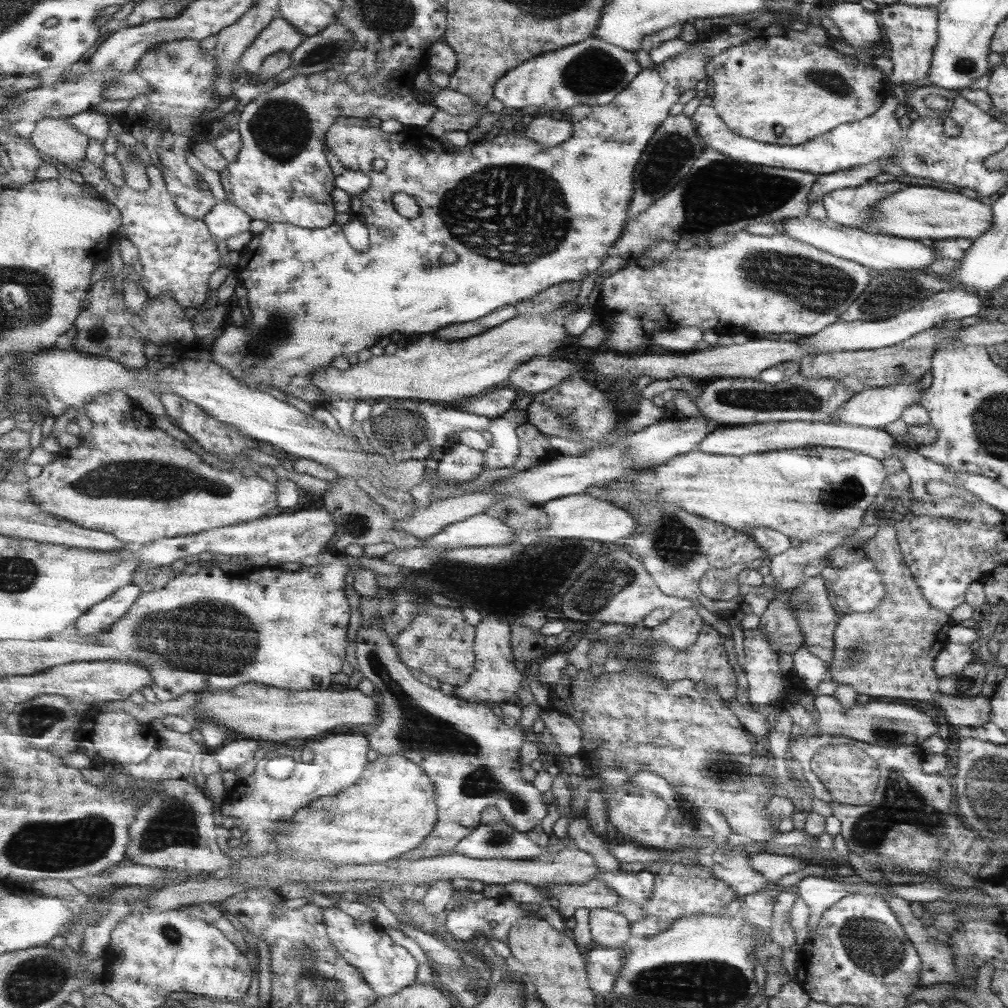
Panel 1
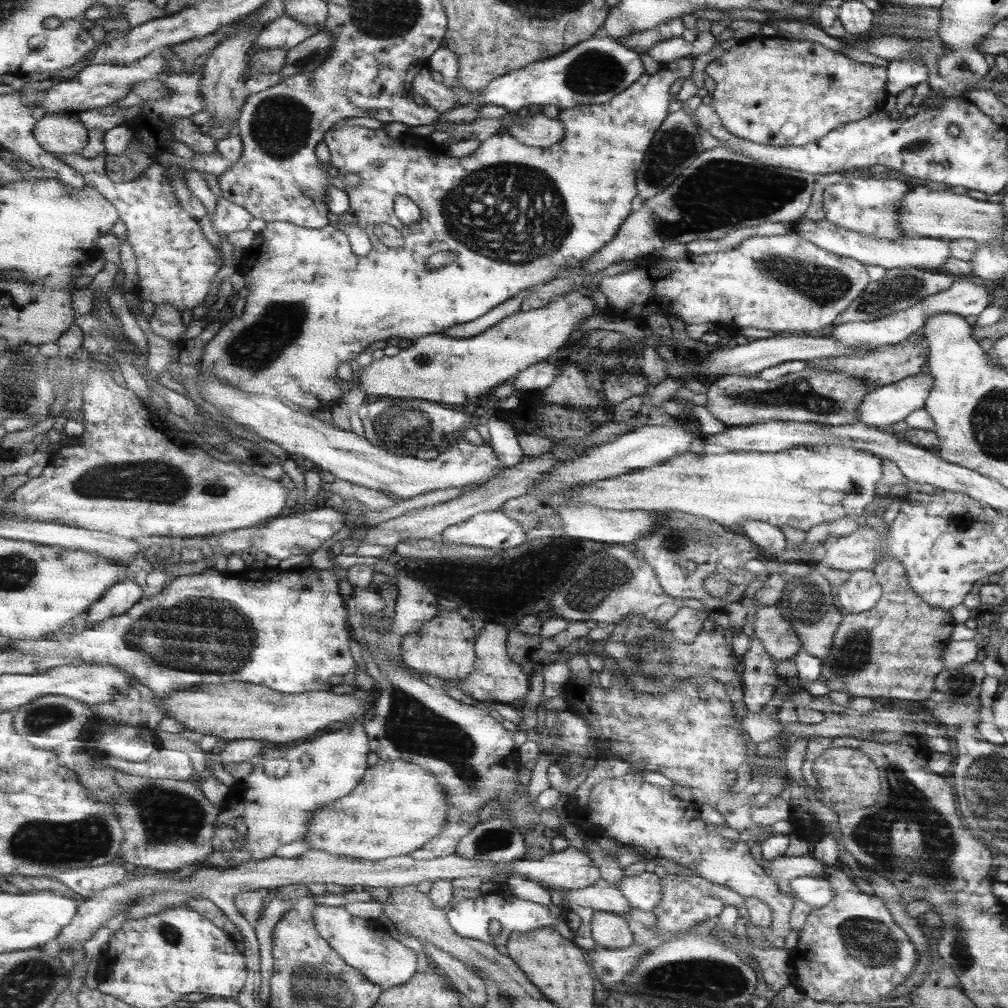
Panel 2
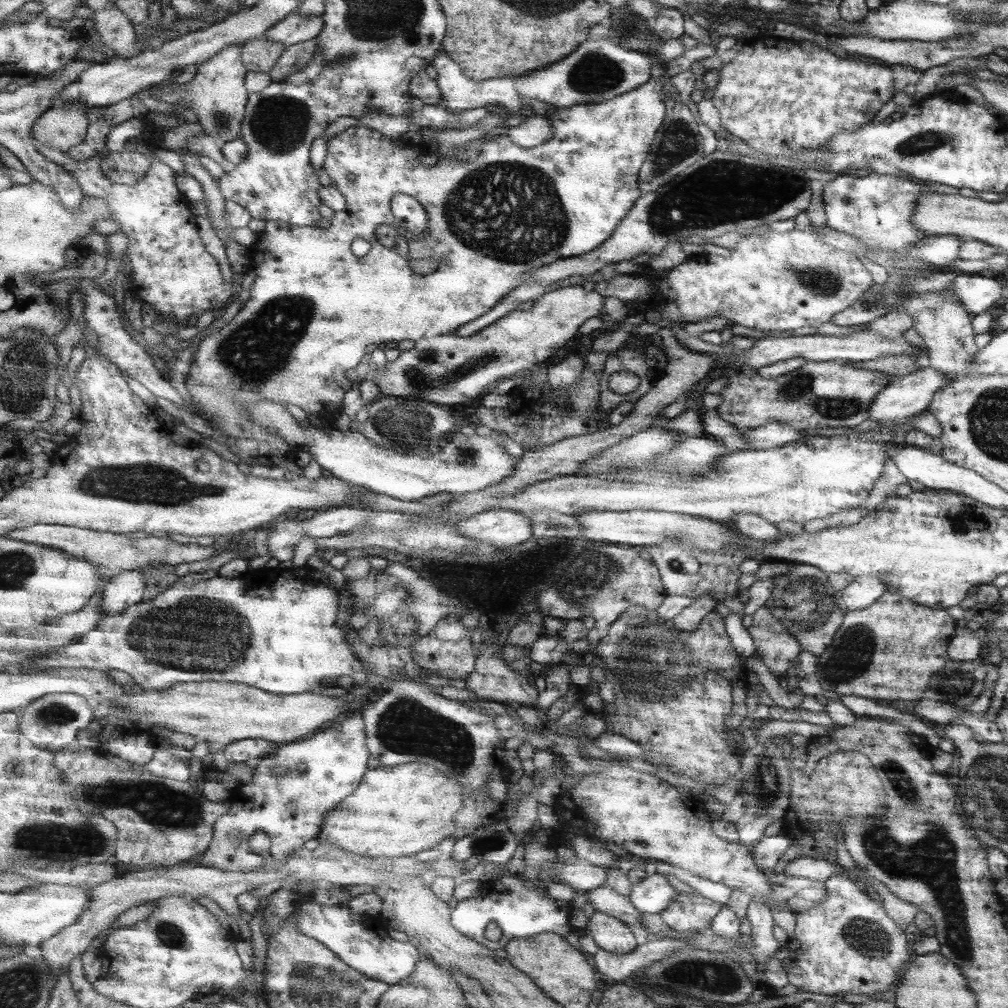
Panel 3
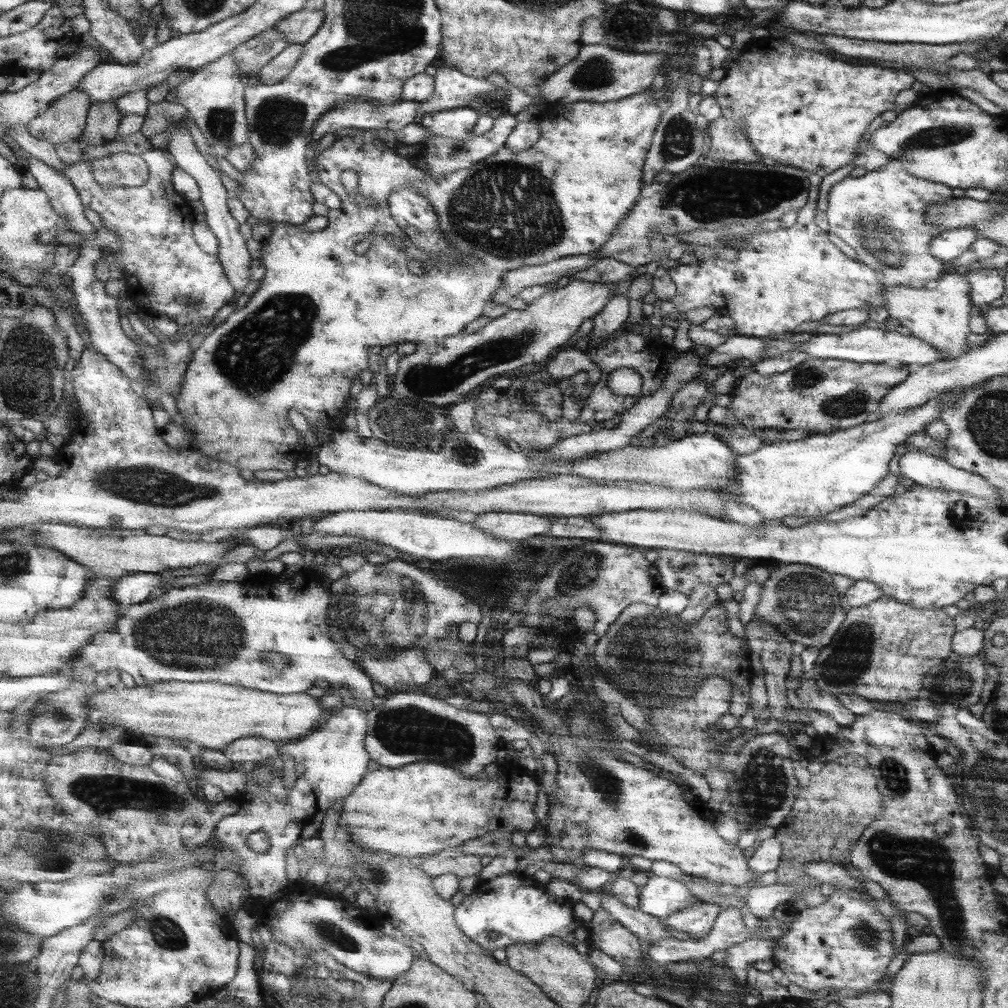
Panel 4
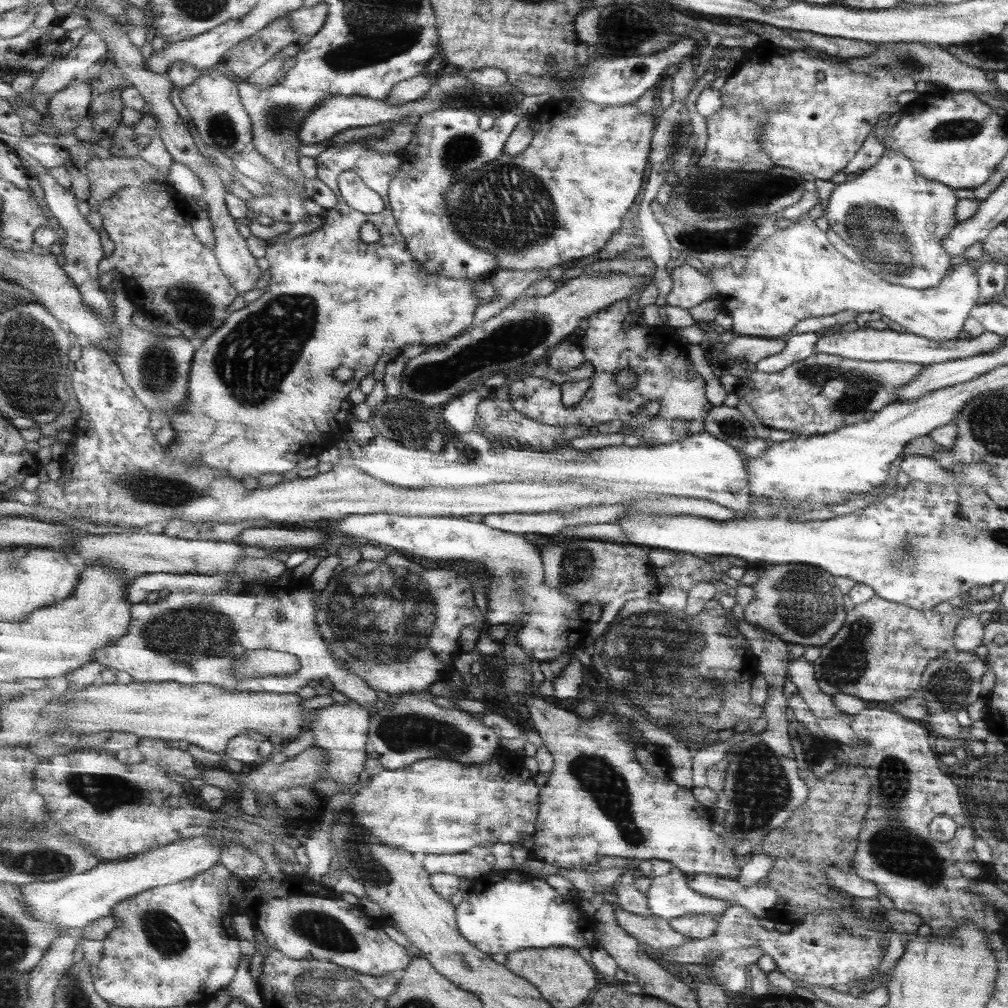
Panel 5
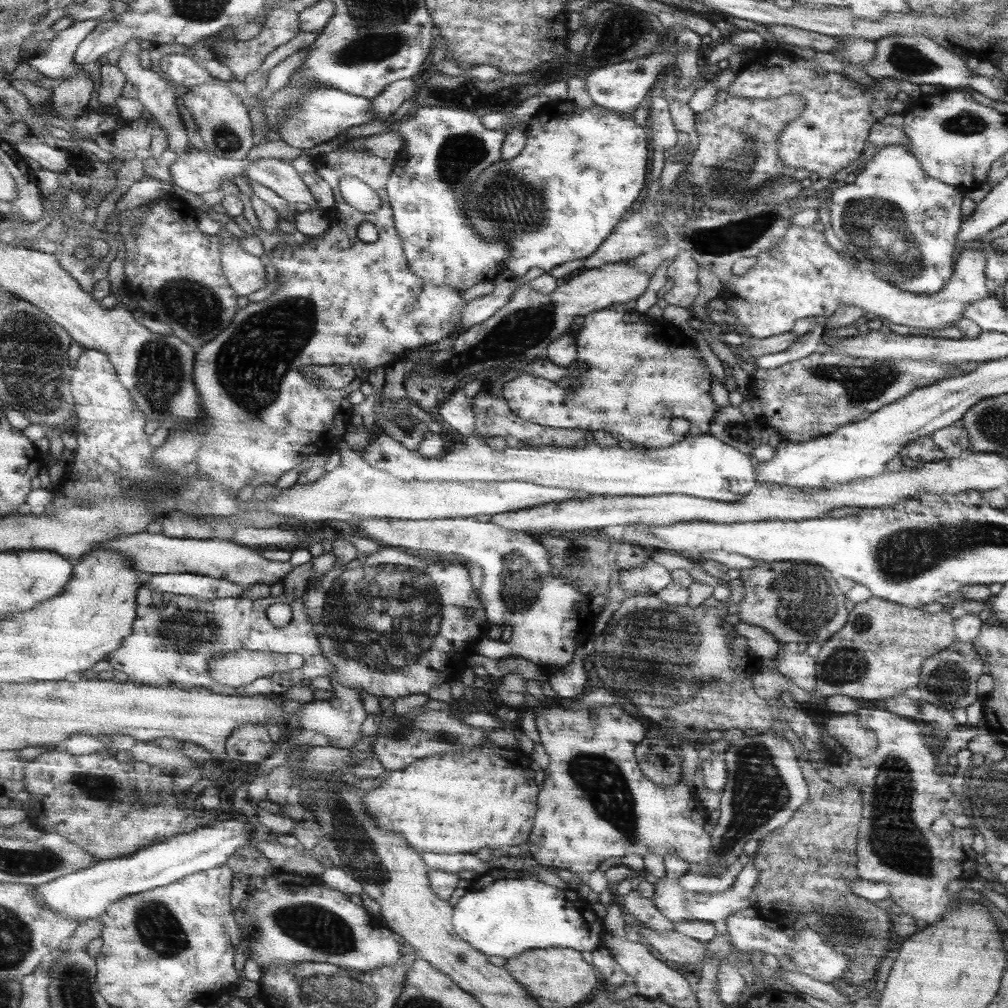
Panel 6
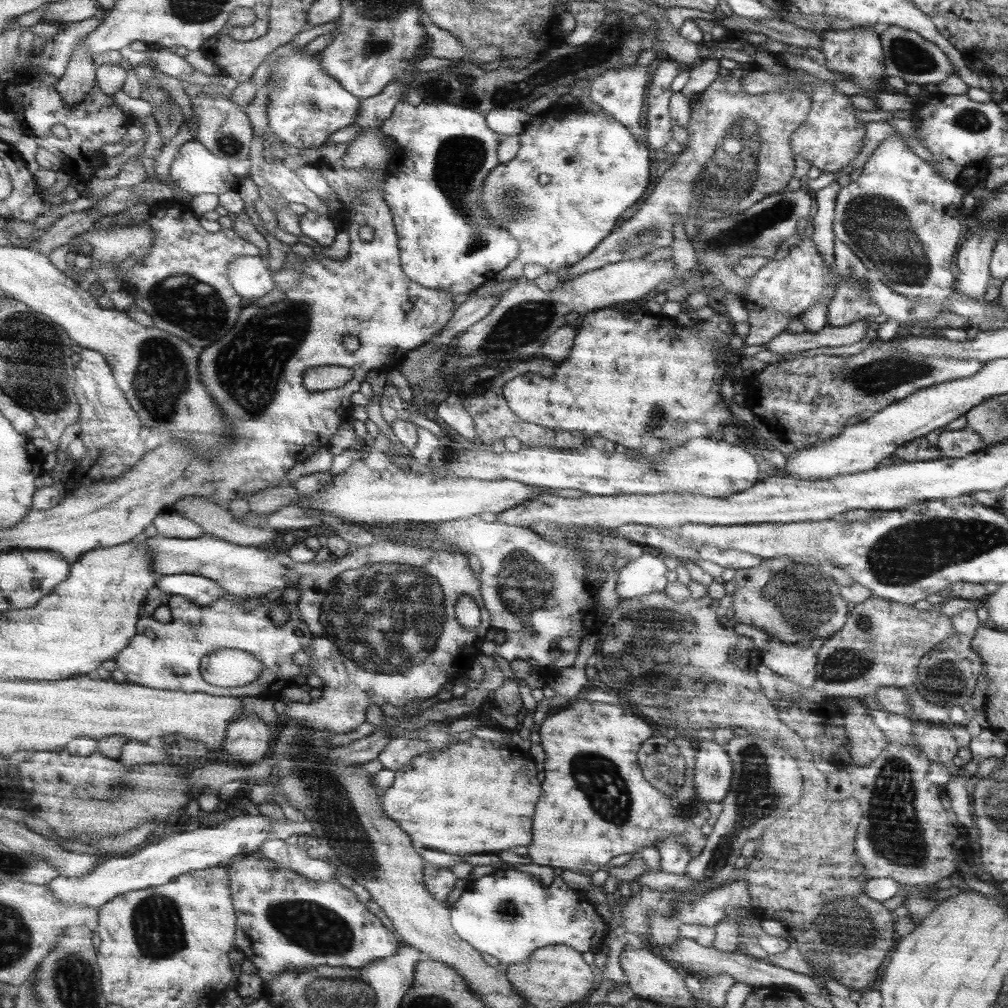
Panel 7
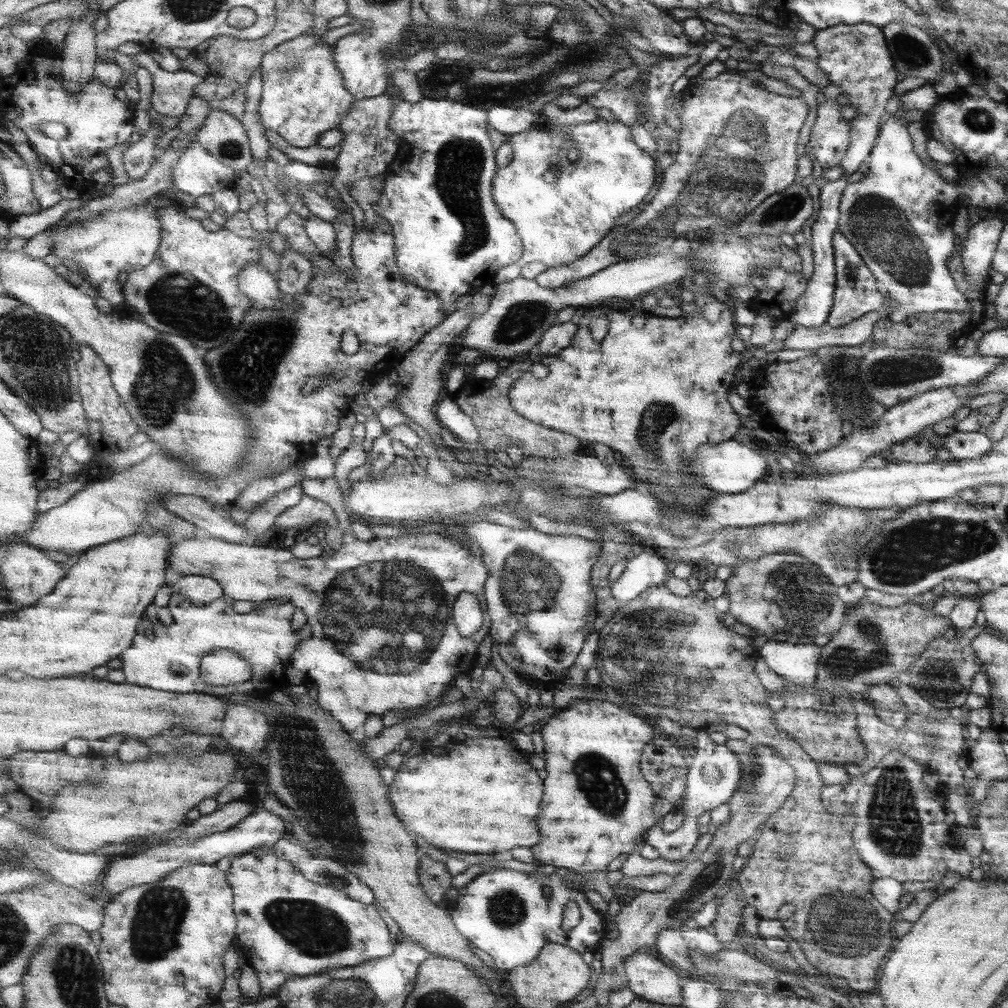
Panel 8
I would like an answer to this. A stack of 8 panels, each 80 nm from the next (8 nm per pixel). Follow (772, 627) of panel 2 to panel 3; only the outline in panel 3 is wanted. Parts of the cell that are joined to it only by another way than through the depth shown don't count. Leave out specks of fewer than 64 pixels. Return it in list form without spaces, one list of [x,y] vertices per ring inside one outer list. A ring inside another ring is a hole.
[[[765,607],[750,617],[748,629],[754,638],[756,652],[762,654],[762,662],[782,683],[784,672],[792,668],[794,658],[800,651],[799,643]]]

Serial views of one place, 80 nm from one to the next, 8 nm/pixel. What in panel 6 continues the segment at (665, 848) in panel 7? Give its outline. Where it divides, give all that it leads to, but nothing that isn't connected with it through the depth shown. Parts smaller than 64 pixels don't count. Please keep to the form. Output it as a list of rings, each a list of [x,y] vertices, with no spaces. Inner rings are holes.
[[[675,853],[666,854],[664,857],[668,875],[661,879],[658,884],[655,884],[656,896],[654,896],[653,902],[674,923],[699,920],[701,922],[719,925],[722,920],[727,920],[732,914],[754,906],[754,902],[750,899],[750,894],[752,894],[752,890],[754,890],[758,881],[759,869],[751,860],[740,871],[730,891],[711,894],[708,892],[689,892],[688,890],[683,890],[678,880],[679,877],[688,873],[690,864],[687,860]]]

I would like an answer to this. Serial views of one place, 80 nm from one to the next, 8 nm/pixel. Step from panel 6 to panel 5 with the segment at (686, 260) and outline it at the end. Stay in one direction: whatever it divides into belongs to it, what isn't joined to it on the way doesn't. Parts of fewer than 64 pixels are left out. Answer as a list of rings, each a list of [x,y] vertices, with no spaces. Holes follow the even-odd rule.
[[[804,212],[795,223],[773,231],[773,234],[751,256],[747,256],[747,262],[742,273],[735,274],[733,265],[727,269],[713,269],[707,272],[699,272],[697,268],[689,266],[681,259],[671,266],[670,279],[671,290],[665,295],[665,304],[677,306],[689,310],[693,306],[703,304],[705,300],[718,300],[733,320],[735,335],[748,337],[763,337],[772,339],[789,334],[791,328],[798,320],[813,316],[831,316],[843,311],[877,312],[882,320],[891,320],[897,326],[901,326],[907,333],[927,338],[932,341],[956,341],[957,333],[962,330],[962,324],[969,311],[976,306],[979,289],[975,271],[979,269],[982,260],[967,259],[958,265],[954,265],[949,274],[941,279],[941,282],[933,288],[915,290],[897,286],[896,284],[881,280],[873,272],[867,270],[862,264],[849,261],[834,249],[825,238],[825,231],[817,229],[813,220]]]

